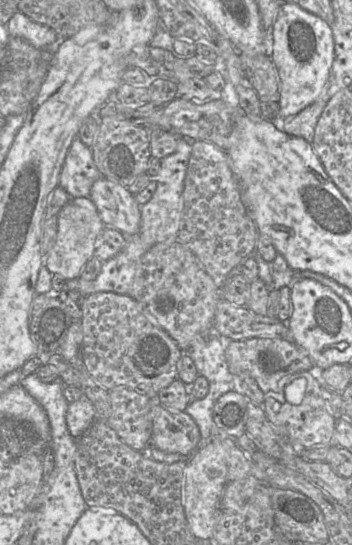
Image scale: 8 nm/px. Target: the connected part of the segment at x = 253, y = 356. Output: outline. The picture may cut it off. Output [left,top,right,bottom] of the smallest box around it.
[225,338,312,394]

